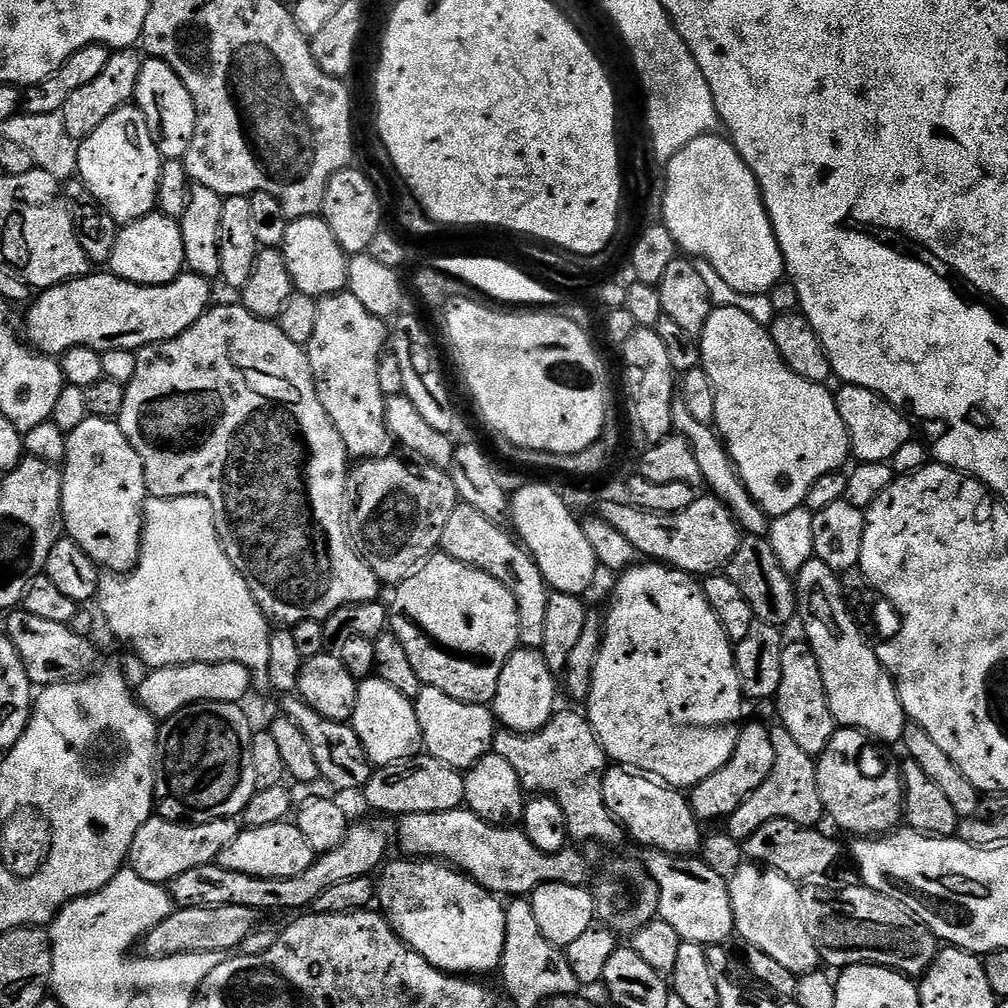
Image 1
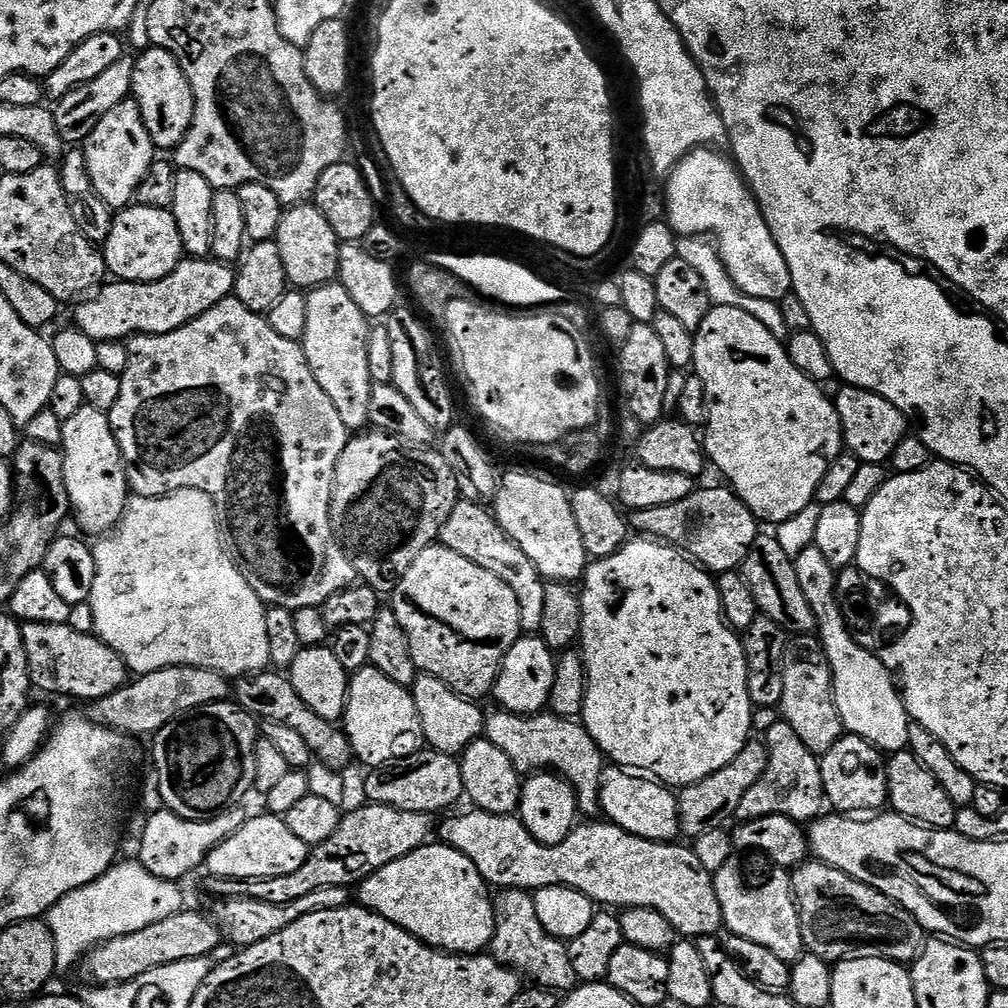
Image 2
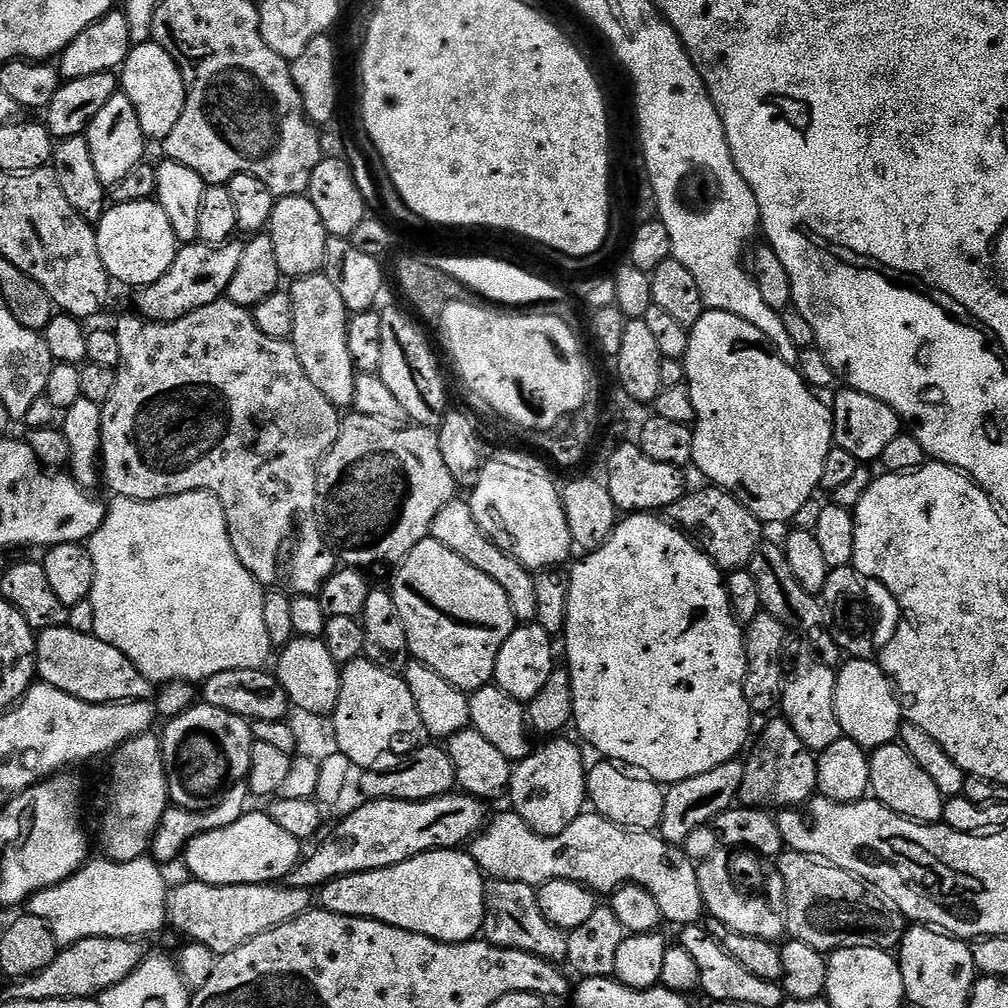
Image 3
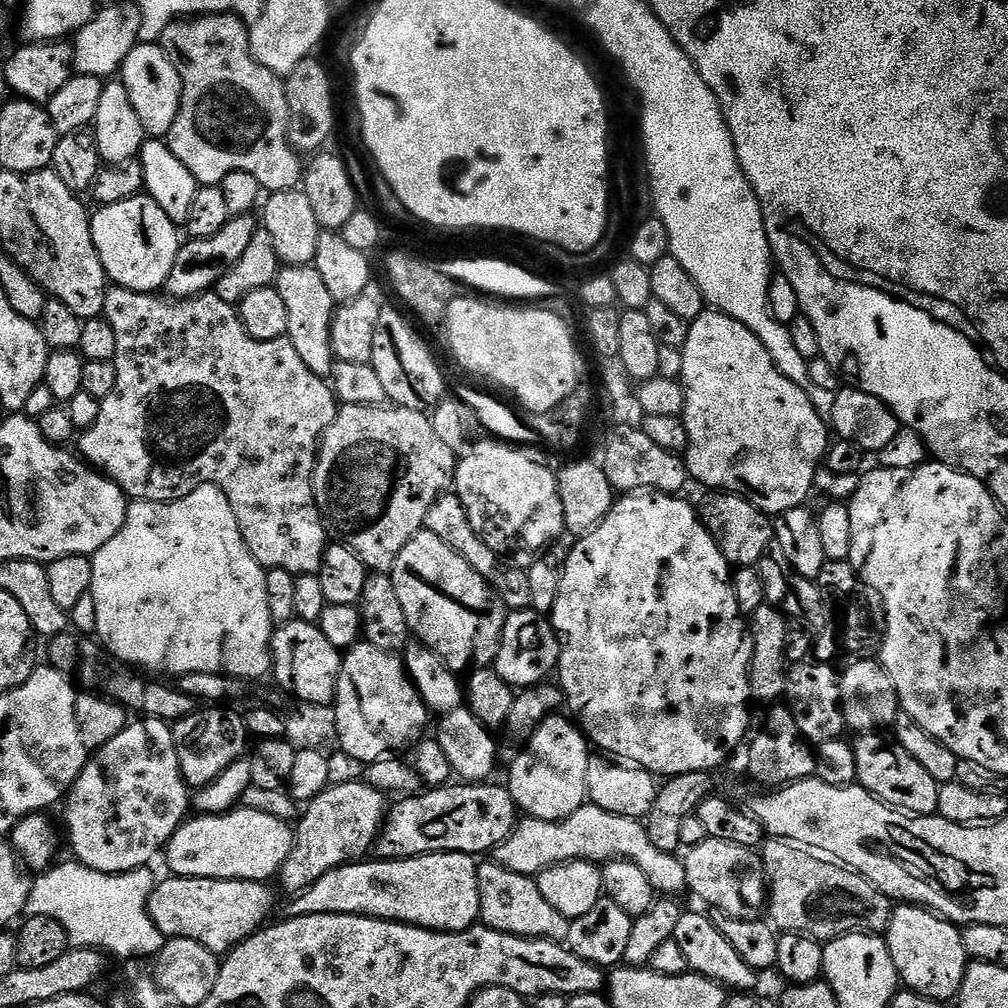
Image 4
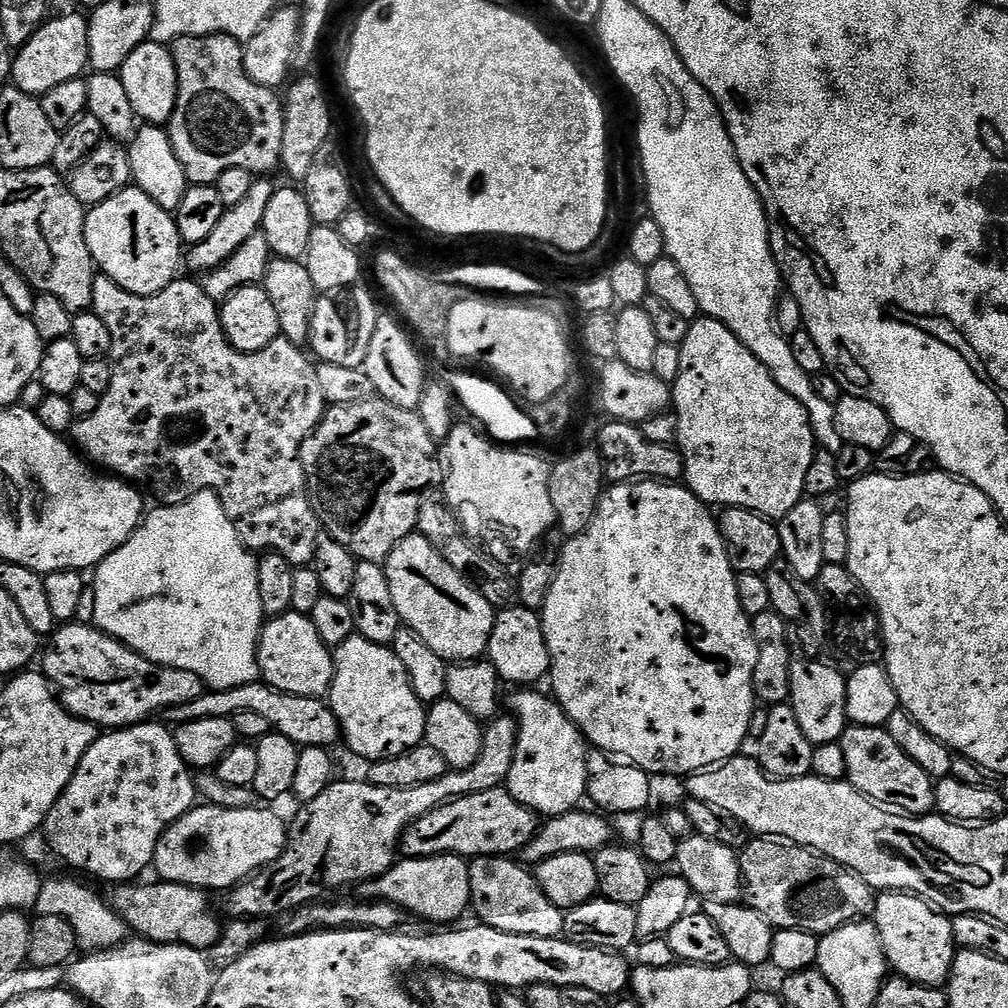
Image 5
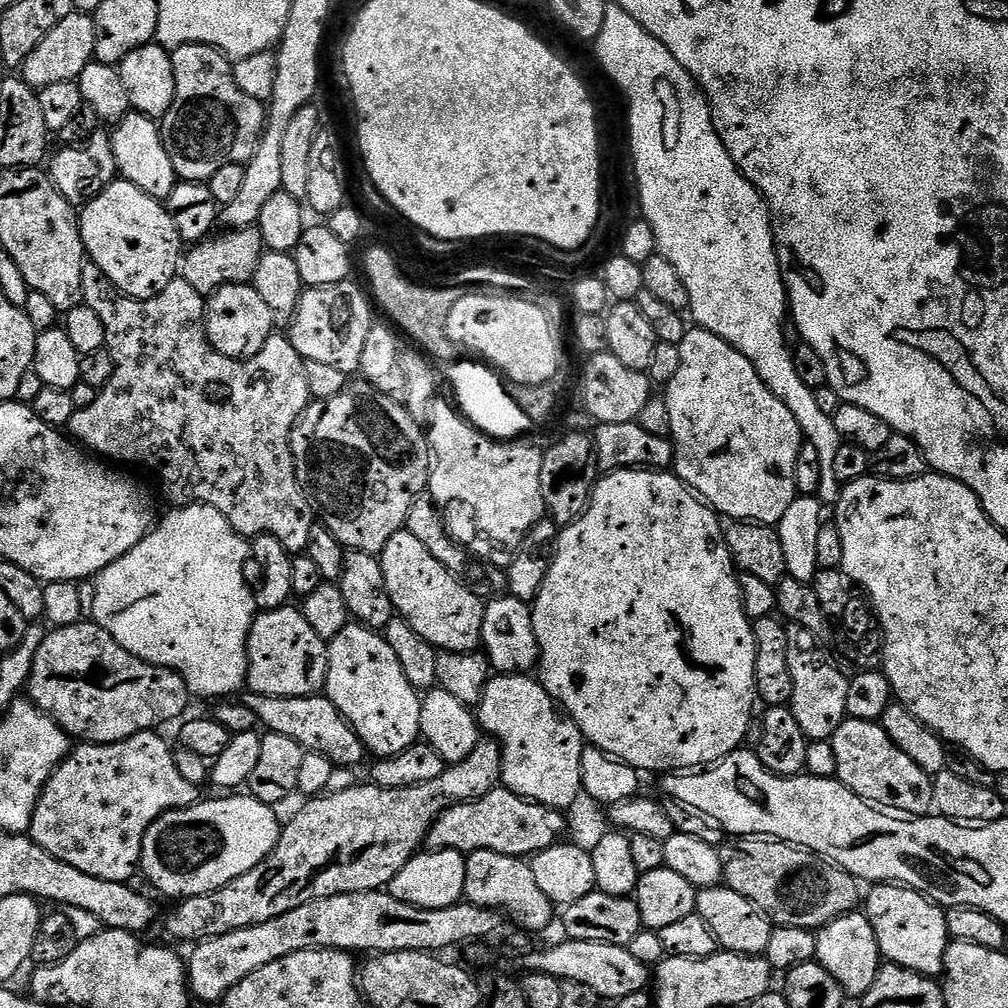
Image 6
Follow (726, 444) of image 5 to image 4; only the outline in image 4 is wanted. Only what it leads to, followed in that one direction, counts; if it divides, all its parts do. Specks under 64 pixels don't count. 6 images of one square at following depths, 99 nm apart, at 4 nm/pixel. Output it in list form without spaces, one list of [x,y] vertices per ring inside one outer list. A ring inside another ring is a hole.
[[[706,310],[696,320],[691,321],[688,326],[688,337],[682,349],[682,374],[680,383],[684,385],[684,415],[682,417],[688,435],[688,450],[686,453],[686,463],[688,466],[689,477],[696,480],[708,490],[719,490],[724,494],[740,496],[744,500],[749,500],[760,512],[769,518],[780,516],[786,510],[794,510],[801,507],[813,495],[816,474],[825,463],[828,449],[830,447],[830,428],[826,423],[825,417],[818,414],[818,410],[810,402],[810,398],[790,378],[786,378],[776,369],[770,354],[766,350],[764,343],[742,322],[730,318],[724,312]]]

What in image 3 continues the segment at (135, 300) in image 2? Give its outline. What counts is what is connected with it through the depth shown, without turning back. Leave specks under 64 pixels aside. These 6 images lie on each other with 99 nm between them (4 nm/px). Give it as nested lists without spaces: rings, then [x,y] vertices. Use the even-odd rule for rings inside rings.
[[[238,242],[227,244],[185,244],[177,251],[174,262],[166,274],[153,284],[145,284],[135,293],[135,311],[149,322],[170,324],[174,320],[181,320],[189,316],[194,310],[202,306],[210,306],[221,299],[230,286],[230,278],[238,271],[242,262],[244,244]]]

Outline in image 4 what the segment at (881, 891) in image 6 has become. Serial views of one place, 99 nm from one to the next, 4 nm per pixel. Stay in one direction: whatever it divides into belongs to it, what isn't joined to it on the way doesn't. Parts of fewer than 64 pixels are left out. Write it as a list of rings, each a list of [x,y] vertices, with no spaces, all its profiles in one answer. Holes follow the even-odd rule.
[[[901,903],[893,907],[886,939],[890,958],[894,958],[894,966],[907,991],[941,1002],[959,997],[970,958],[964,949],[961,929],[952,921],[923,906]]]

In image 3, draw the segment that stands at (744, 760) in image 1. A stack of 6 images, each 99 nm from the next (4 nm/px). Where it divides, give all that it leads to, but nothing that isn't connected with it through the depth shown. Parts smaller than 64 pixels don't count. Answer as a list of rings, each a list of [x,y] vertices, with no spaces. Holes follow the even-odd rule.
[[[740,758],[728,760],[722,766],[714,766],[714,770],[706,770],[706,774],[671,785],[664,793],[664,817],[658,835],[668,844],[683,846],[694,830],[711,825],[726,810],[734,807],[740,799],[745,765]]]

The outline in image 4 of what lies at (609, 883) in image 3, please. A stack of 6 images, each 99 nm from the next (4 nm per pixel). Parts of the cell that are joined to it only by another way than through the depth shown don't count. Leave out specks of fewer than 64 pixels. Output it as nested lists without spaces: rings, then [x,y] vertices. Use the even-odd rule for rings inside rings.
[[[591,802],[559,822],[546,822],[533,816],[517,819],[510,838],[494,850],[494,860],[506,870],[514,870],[514,874],[533,878],[555,864],[569,864],[572,860],[588,860],[597,866],[603,866],[609,860],[629,860],[650,878],[650,886],[658,894],[672,898],[677,895],[675,892],[683,893],[688,886],[683,859],[666,850],[658,850],[658,846],[650,842],[648,829],[641,821],[610,814]]]

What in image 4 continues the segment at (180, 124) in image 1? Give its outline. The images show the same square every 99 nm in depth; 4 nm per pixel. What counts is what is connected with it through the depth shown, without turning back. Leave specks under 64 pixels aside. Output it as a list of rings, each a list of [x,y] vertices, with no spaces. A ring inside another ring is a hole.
[[[137,43],[136,48],[130,50],[118,76],[126,86],[126,94],[130,94],[130,106],[134,106],[145,133],[152,138],[167,137],[174,126],[174,118],[178,118],[182,102],[182,78],[163,47],[159,43]]]

